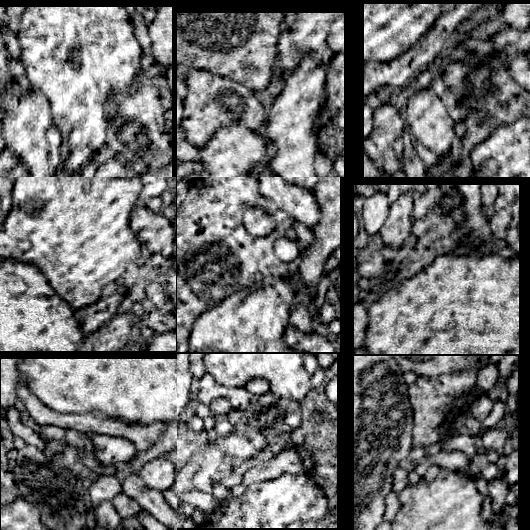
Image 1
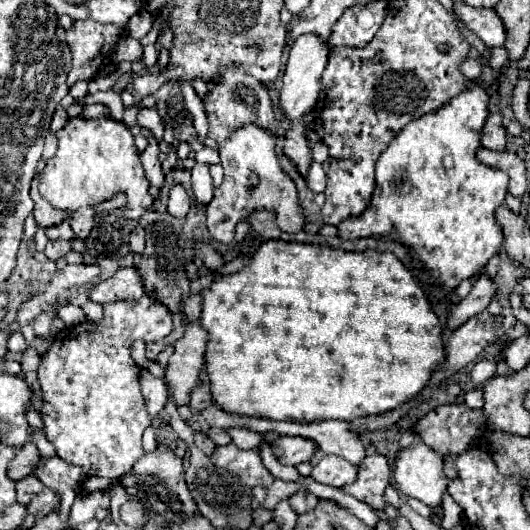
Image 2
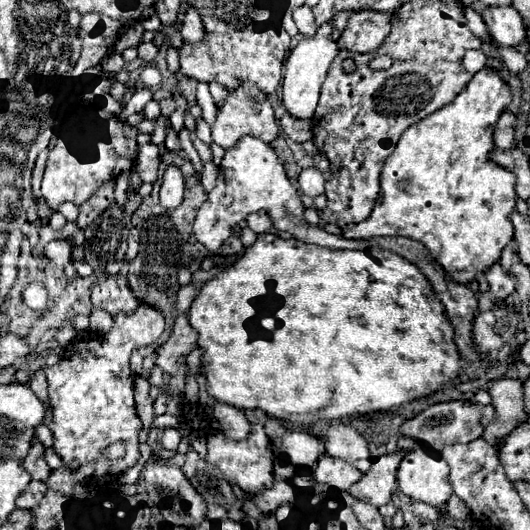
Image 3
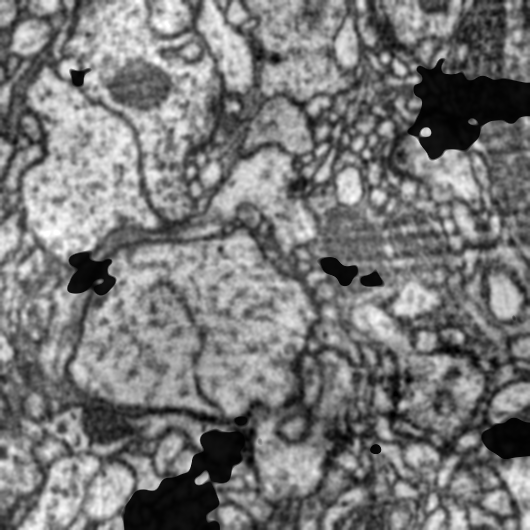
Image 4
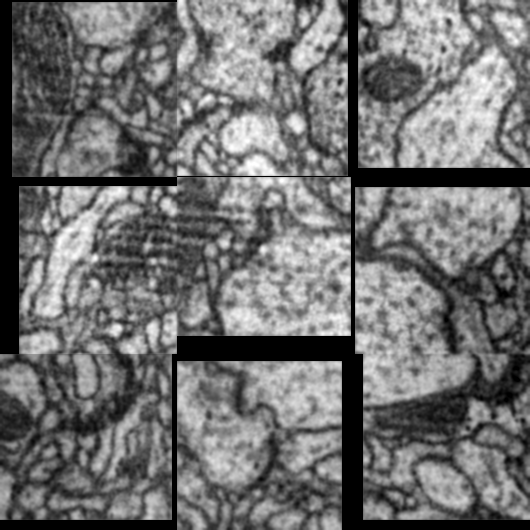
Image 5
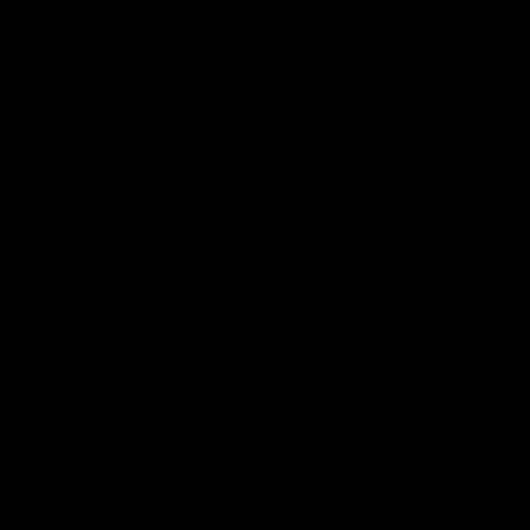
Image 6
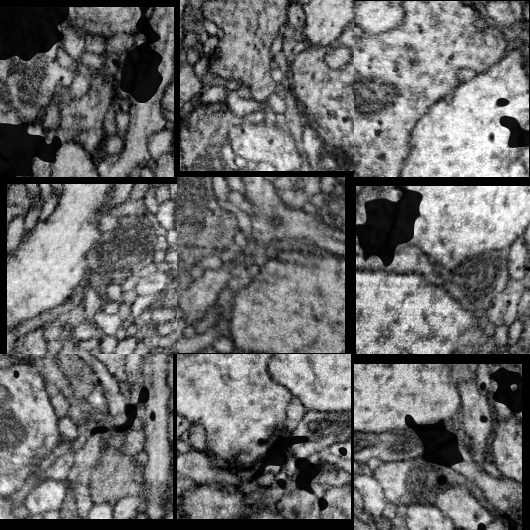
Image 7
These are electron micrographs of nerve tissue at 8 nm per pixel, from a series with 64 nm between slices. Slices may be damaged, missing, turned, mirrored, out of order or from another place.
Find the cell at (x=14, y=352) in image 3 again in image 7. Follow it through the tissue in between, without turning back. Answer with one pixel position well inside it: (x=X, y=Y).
(x=32, y=349)

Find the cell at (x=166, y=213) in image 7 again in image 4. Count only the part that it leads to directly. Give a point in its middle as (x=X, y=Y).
(x=378, y=197)

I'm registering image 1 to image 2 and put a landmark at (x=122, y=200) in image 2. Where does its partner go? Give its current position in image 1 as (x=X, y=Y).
(x=283, y=380)

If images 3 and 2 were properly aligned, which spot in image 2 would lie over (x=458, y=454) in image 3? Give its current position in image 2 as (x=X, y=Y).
(x=456, y=461)

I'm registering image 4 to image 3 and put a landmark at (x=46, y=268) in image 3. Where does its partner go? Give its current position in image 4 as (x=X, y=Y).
(x=491, y=269)

